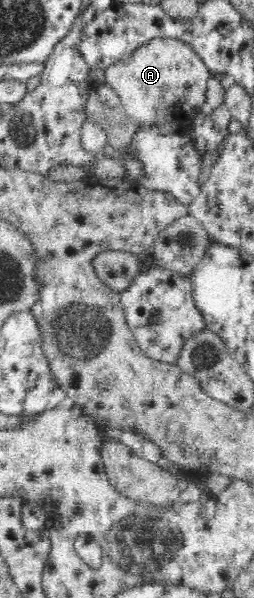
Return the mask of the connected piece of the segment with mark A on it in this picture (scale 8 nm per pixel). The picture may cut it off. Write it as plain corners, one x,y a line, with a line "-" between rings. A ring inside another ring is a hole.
155,36
148,40
120,63
103,71
102,82
110,85
119,94
119,105
124,108
129,118
140,124
140,127
167,122
178,123
181,115
178,117
175,109
185,111
185,115
183,115
185,119
195,117
195,113
201,113
200,107
205,99
206,81
210,78
211,71
203,59
193,50
193,47
179,38

